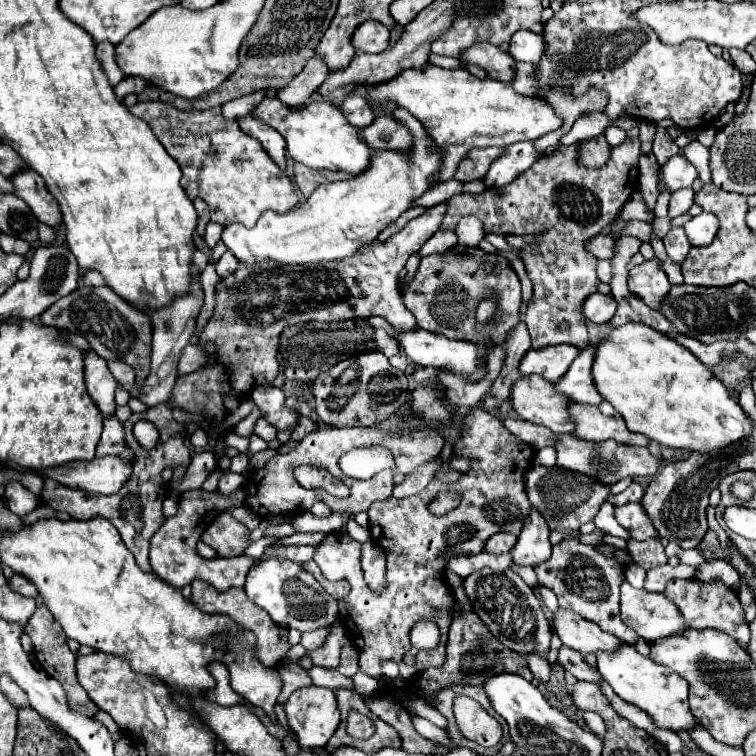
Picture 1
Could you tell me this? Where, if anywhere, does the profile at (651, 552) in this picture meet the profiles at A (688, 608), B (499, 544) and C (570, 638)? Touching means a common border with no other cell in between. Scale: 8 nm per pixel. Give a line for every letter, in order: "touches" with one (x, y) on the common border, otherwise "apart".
A: apart
B: apart
C: apart

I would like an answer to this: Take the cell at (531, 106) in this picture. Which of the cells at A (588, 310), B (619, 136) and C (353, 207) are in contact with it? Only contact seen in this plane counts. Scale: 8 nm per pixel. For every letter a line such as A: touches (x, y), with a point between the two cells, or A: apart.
A: apart
B: apart
C: touches (427, 133)

